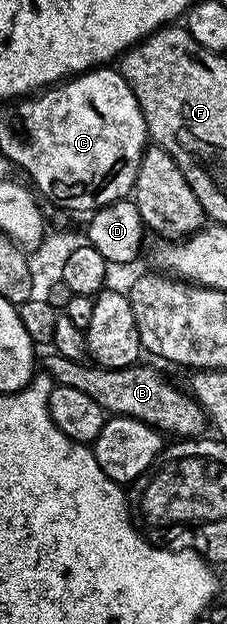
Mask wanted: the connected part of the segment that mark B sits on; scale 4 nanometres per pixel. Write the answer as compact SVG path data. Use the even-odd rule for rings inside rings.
M58 354L50 355L44 360L42 357L42 371L50 376L56 385L73 386L73 390L89 394L89 398L93 398L93 402L97 402L97 406L101 406L104 413L140 420L151 428L159 429L160 433L168 437L171 435L171 438L199 438L204 435L203 427L208 427L208 418L190 391L183 389L182 392L157 369L146 368L146 363L140 362L129 368L100 368Z

